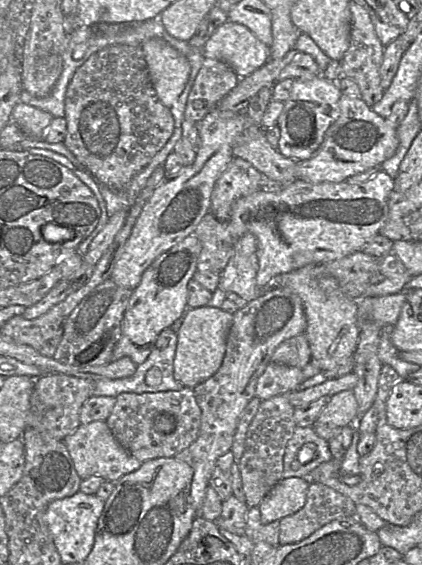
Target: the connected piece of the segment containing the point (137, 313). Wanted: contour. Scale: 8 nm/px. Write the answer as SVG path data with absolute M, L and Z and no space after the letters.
M193 233L162 253L144 271L138 286L132 291L121 323L121 337L116 343L111 361L129 357L136 365L146 361L155 348L161 331L171 328L188 309L187 285L196 272L197 260L202 249L201 242Z

